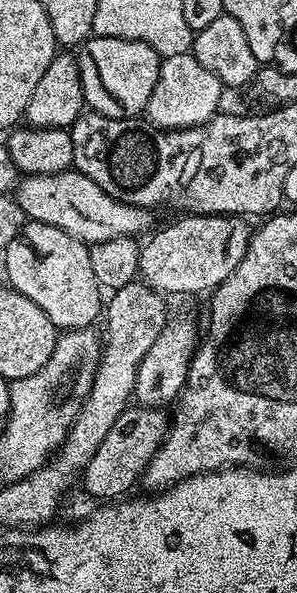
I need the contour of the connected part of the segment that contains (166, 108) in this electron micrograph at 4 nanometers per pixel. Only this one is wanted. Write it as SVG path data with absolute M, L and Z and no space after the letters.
M193 52L162 57L160 75L148 106L148 120L159 129L191 129L203 125L219 112L224 86L194 57Z

